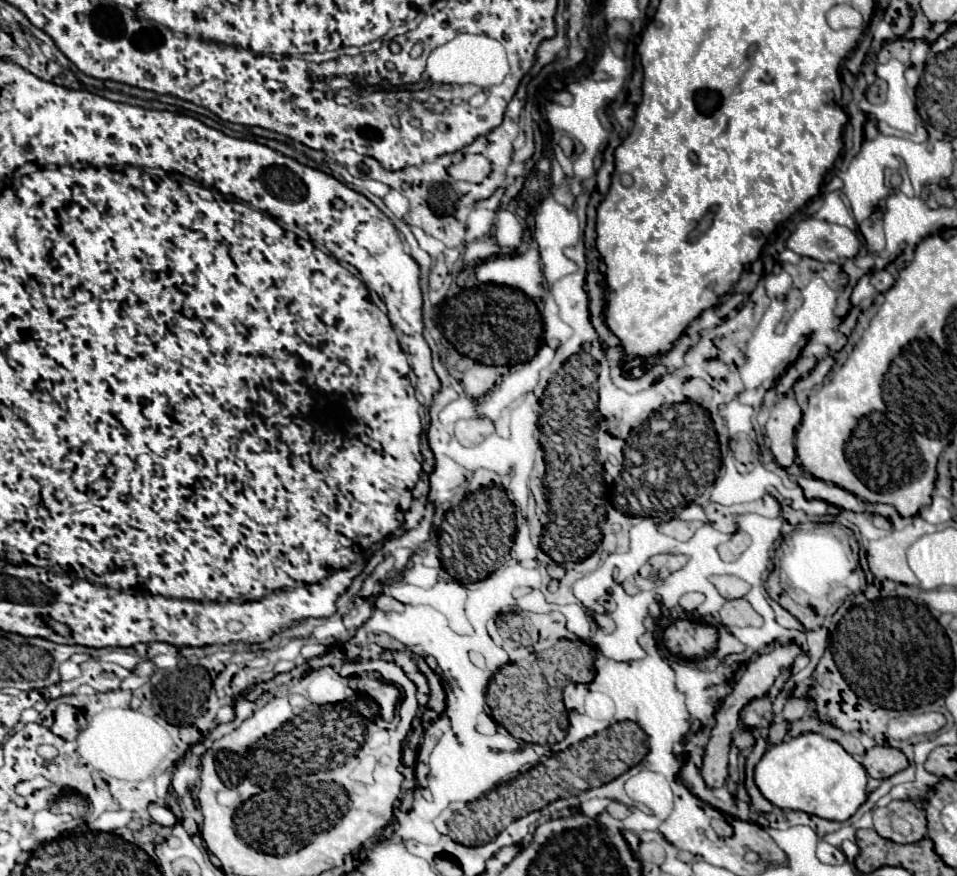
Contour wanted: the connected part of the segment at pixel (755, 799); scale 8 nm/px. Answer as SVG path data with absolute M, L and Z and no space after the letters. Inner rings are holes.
M751 773L747 775L745 789L747 789L749 797L751 797L751 807L753 807L755 811L759 811L759 813L767 813L767 811L773 809L773 805L771 805L767 799L763 799L763 795L759 793L759 789L755 787L755 783L753 783L753 775L751 775Z

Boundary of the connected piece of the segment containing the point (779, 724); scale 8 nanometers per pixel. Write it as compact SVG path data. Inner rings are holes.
M775 719L773 723L771 723L771 727L769 727L769 733L767 733L767 741L769 743L781 743L783 739L785 739L785 735L787 735L787 729L789 729L789 723L787 721L783 721L783 719Z

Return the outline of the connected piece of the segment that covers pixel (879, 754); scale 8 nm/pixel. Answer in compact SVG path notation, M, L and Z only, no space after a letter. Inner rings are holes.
M879 745L869 749L863 755L861 763L863 763L867 775L873 777L873 779L887 779L887 777L907 769L907 765L909 765L907 757L899 749L879 747Z

